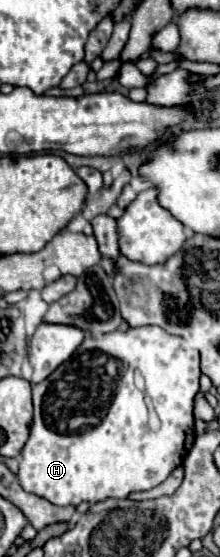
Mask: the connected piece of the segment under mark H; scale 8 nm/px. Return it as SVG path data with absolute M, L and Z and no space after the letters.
M139 326L139 328L129 328L125 332L113 330L99 338L87 336L79 344L79 350L75 350L75 354L67 362L63 362L55 372L51 372L43 382L33 386L35 418L31 424L29 440L21 452L21 464L19 464L19 472L17 472L17 478L23 486L23 490L37 494L57 506L77 506L81 502L95 504L95 502L101 502L107 498L127 498L131 492L155 488L171 474L171 470L181 466L183 458L187 456L187 452L193 446L193 440L195 440L193 404L195 404L195 396L199 394L199 376L201 376L199 352L193 350L191 346L187 346L187 342L183 338L171 336L165 330L161 330L159 326Z

